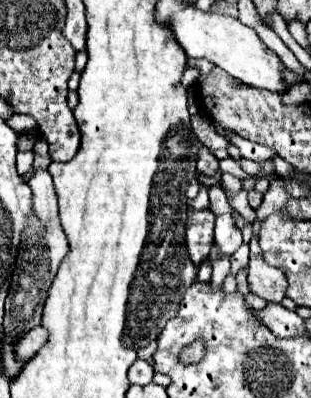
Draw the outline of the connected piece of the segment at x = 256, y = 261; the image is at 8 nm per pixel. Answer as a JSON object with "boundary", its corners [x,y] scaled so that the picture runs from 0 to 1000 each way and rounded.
{"boundary":[[[807,595],[807,646],[801,646],[801,721],[807,736],[833,741],[852,756],[871,761],[904,761],[904,751],[923,741],[923,701],[916,691],[891,676],[871,671],[846,656],[839,621],[826,611],[826,595]]]}

